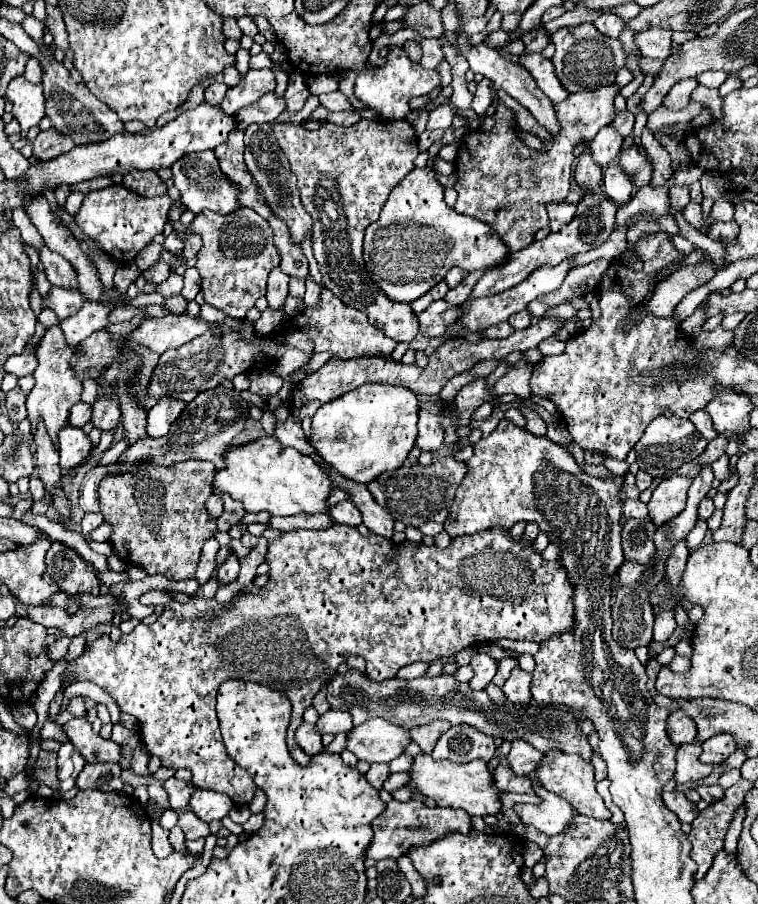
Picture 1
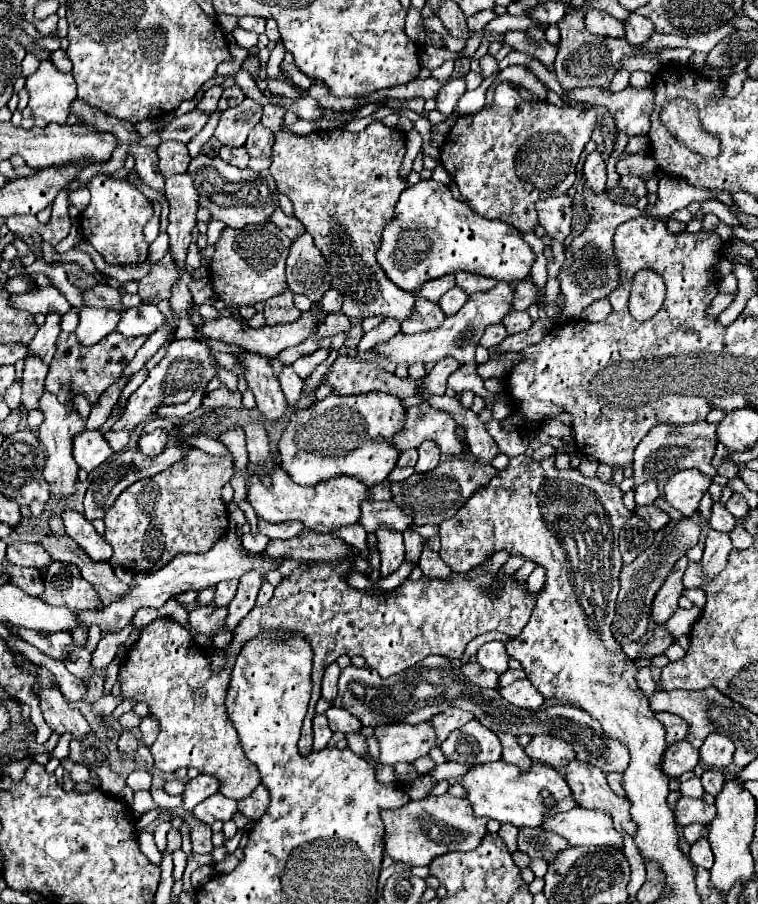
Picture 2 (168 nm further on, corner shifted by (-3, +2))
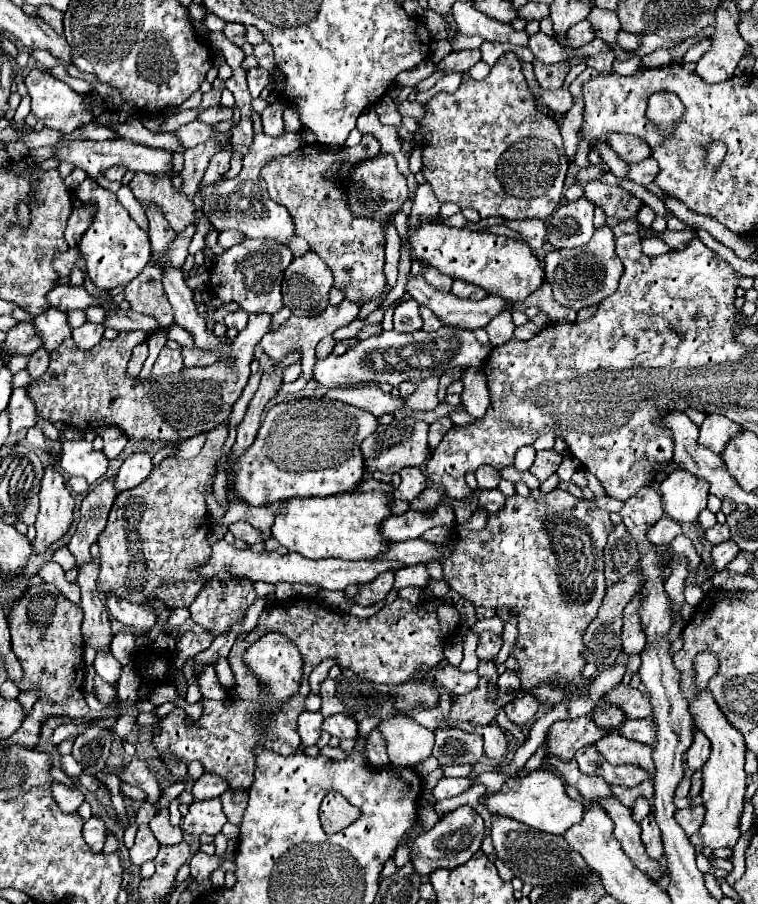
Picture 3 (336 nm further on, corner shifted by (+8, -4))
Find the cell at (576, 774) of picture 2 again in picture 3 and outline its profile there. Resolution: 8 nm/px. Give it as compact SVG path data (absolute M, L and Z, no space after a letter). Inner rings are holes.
M617 798L601 800L601 806L615 822L615 838L621 842L625 854L633 860L633 864L643 870L651 880L659 880L663 876L661 864L647 856L645 844L641 840L641 824L633 820L633 814L627 806L623 806Z

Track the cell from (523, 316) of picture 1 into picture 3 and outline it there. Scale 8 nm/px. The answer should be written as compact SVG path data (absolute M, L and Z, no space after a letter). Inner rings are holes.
M501 312L499 316L495 316L487 326L485 326L487 334L489 334L489 342L491 346L501 346L505 342L509 342L513 338L513 330L515 324L511 320L511 312Z

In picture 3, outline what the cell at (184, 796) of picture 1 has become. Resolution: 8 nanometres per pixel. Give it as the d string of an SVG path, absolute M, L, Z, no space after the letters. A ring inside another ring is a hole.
M205 772L193 786L193 796L195 800L209 800L209 798L217 798L227 790L227 782L223 778L217 778L217 774L209 774Z

